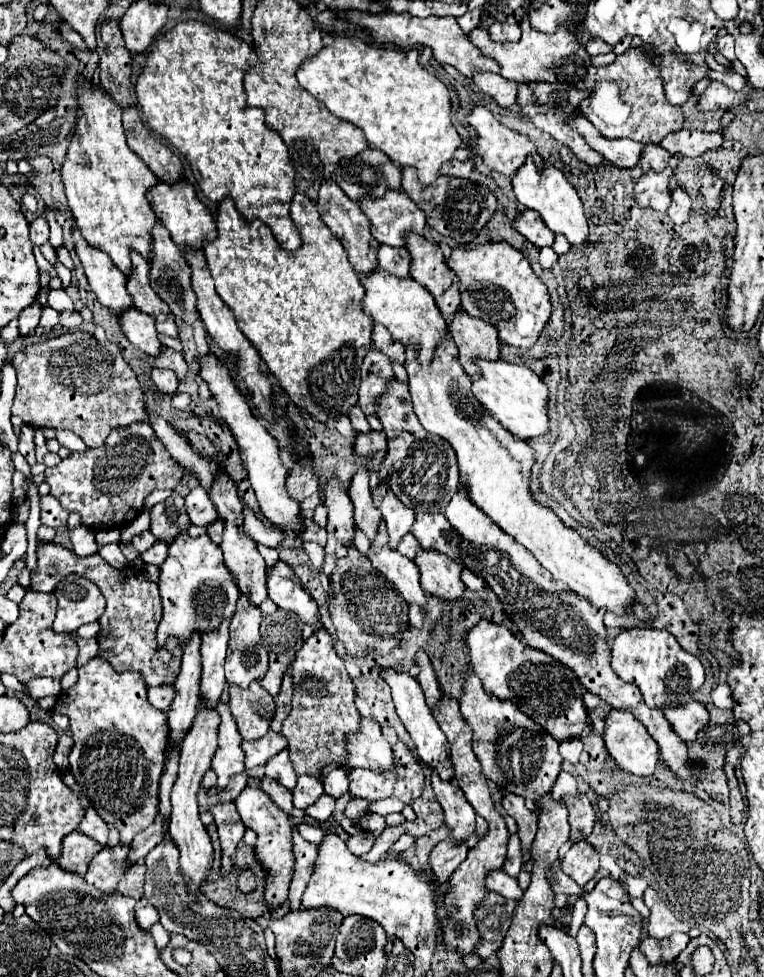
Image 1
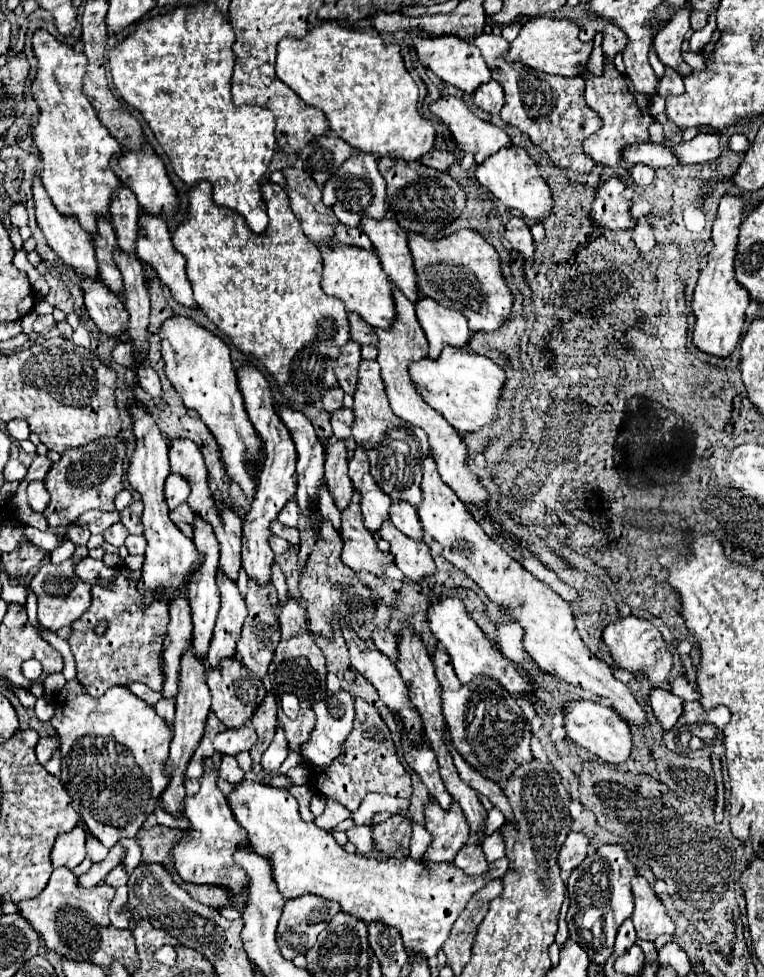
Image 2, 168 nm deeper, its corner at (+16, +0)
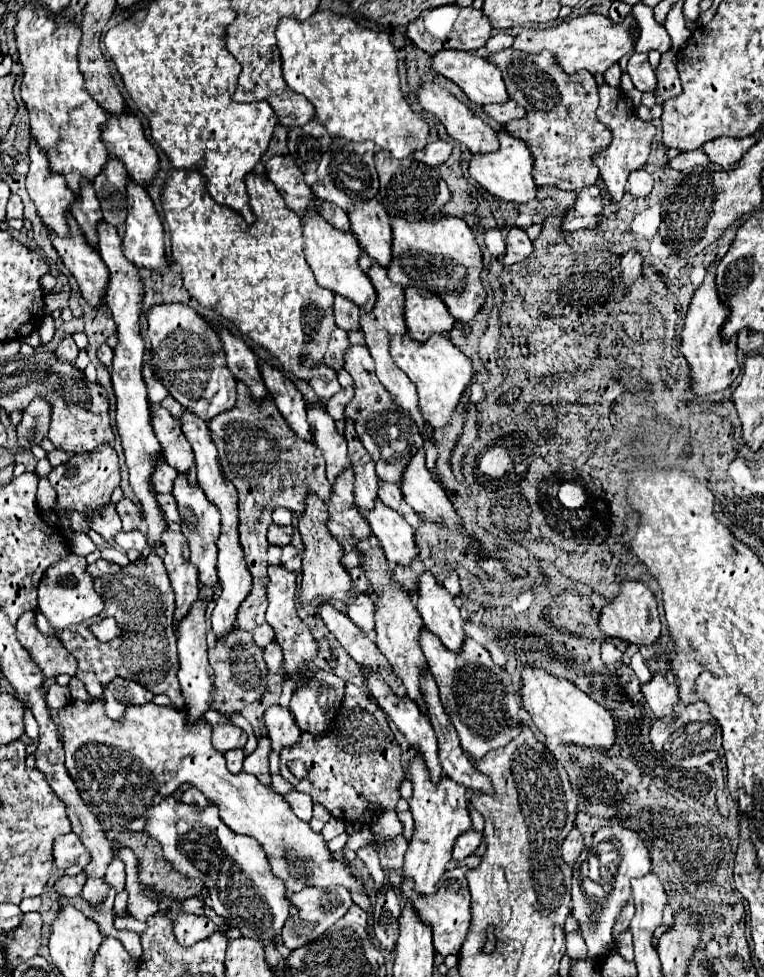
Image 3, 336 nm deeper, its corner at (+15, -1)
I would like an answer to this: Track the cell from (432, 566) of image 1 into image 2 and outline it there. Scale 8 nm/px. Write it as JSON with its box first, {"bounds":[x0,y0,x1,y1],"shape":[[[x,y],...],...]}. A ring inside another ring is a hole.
{"bounds":[378,522,436,582],"shape":[[[384,522],[378,530],[380,538],[390,542],[390,552],[396,560],[396,566],[404,572],[404,578],[410,582],[420,582],[436,574],[436,564],[430,556],[430,548],[424,542],[416,542],[406,534],[400,534],[392,522]]]}

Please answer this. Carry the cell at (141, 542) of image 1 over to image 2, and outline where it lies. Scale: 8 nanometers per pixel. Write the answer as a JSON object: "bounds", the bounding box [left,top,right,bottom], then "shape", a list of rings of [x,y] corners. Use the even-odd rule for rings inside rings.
{"bounds":[104,524,128,548],"shape":[[[112,524],[106,532],[104,532],[104,540],[108,542],[108,544],[112,544],[112,546],[116,546],[116,548],[120,548],[122,544],[124,544],[124,540],[126,540],[126,536],[128,536],[128,530],[124,530],[124,524]]]}

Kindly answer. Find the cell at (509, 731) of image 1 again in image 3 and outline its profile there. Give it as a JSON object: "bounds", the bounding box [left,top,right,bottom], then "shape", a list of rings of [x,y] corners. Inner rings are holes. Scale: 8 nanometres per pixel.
{"bounds":[419,629,523,759],"shape":[[[427,629],[421,631],[419,645],[427,659],[427,667],[437,681],[445,713],[455,725],[461,745],[471,759],[481,759],[487,749],[495,749],[517,735],[523,719],[521,707],[515,701],[515,687],[509,673],[491,661],[491,655],[483,645],[471,637],[465,637],[465,643],[459,651],[449,651],[441,639]]]}

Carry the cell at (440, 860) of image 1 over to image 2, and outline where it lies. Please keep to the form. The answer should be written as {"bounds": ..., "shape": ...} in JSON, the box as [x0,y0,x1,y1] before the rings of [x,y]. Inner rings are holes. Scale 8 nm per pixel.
{"bounds":[410,822,434,860],"shape":[[[412,822],[412,826],[414,826],[414,830],[412,830],[412,842],[410,842],[410,856],[414,860],[422,860],[434,838],[424,826],[414,824],[414,822]]]}

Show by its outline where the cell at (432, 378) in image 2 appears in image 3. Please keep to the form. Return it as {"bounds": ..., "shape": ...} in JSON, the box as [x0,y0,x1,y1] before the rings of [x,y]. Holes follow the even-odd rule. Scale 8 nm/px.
{"bounds":[389,335,473,427],"shape":[[[391,335],[389,349],[395,365],[415,383],[419,395],[419,409],[423,419],[431,427],[443,427],[449,421],[451,411],[455,411],[463,389],[473,379],[471,361],[457,349],[445,335],[431,335],[425,343],[411,339],[409,335]]]}

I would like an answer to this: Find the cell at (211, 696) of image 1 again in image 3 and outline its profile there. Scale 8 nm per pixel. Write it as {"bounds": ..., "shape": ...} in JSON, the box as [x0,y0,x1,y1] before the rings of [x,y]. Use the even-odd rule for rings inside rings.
{"bounds":[173,473,219,587],"shape":[[[177,473],[177,479],[173,483],[173,497],[177,499],[177,509],[181,515],[181,531],[189,541],[191,547],[191,563],[199,569],[199,581],[203,585],[213,587],[219,579],[217,579],[217,571],[215,571],[215,563],[217,563],[217,535],[219,535],[219,509],[213,507],[213,503],[205,497],[203,489],[197,483],[189,483],[185,473]]]}

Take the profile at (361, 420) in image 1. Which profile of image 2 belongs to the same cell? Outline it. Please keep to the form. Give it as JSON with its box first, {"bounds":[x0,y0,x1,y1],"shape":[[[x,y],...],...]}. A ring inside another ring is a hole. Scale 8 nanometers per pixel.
{"bounds":[322,388,344,414],"shape":[[[340,388],[330,390],[330,392],[322,398],[324,410],[326,410],[328,414],[334,414],[336,410],[340,410],[340,406],[342,406],[342,398],[344,398],[344,390],[340,390]]]}

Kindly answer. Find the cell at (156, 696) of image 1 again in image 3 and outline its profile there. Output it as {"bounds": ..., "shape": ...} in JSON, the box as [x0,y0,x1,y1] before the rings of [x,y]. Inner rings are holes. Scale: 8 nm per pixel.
{"bounds":[103,679,153,719],"shape":[[[113,679],[105,691],[103,691],[103,701],[105,701],[105,713],[111,719],[117,719],[123,709],[119,707],[131,707],[131,705],[143,705],[153,699],[153,693],[147,691],[143,685],[129,681],[129,679]]]}

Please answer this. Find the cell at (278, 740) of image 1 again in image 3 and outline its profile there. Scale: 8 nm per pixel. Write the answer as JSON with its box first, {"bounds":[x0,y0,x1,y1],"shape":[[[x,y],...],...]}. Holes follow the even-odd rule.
{"bounds":[213,723,247,751],"shape":[[[221,723],[213,727],[213,747],[217,751],[229,751],[229,749],[239,749],[245,747],[247,743],[247,733],[235,725]]]}

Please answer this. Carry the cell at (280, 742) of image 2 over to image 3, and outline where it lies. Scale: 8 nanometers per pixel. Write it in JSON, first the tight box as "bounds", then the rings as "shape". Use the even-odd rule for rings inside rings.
{"bounds":[265,705,301,751],"shape":[[[271,705],[265,711],[265,727],[267,737],[271,739],[271,749],[281,751],[283,747],[289,747],[289,743],[297,743],[301,731],[293,719],[293,713],[281,705]]]}

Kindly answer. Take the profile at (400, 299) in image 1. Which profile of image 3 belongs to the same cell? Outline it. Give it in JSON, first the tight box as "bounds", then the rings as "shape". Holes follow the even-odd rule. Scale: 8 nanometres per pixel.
{"bounds":[301,209,375,311],"shape":[[[307,209],[305,215],[301,217],[301,223],[303,223],[303,239],[305,239],[305,247],[303,247],[305,259],[313,269],[317,283],[369,311],[369,307],[373,307],[375,303],[375,291],[373,285],[369,283],[369,277],[365,277],[365,273],[361,273],[361,269],[357,267],[361,247],[357,247],[355,235],[329,225],[315,209]]]}

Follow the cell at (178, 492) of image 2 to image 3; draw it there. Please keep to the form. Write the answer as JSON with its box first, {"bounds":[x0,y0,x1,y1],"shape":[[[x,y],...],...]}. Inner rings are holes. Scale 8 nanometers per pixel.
{"bounds":[151,461,177,493],"shape":[[[159,461],[151,475],[151,485],[157,493],[171,493],[175,477],[177,477],[177,471],[173,471],[173,467],[169,467],[165,461]]]}

